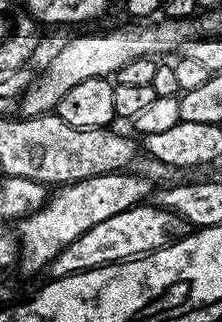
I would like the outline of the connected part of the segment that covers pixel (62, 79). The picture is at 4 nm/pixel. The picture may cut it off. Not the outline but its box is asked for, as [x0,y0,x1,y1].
[21,19,196,116]

